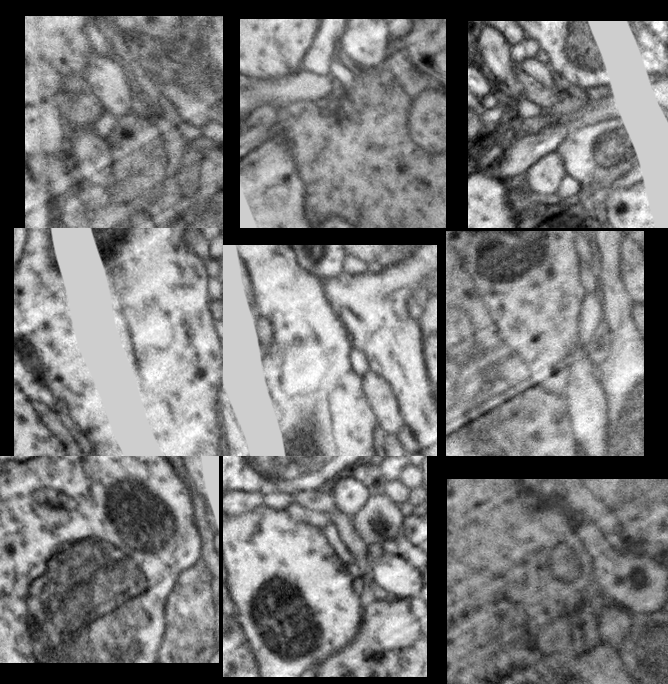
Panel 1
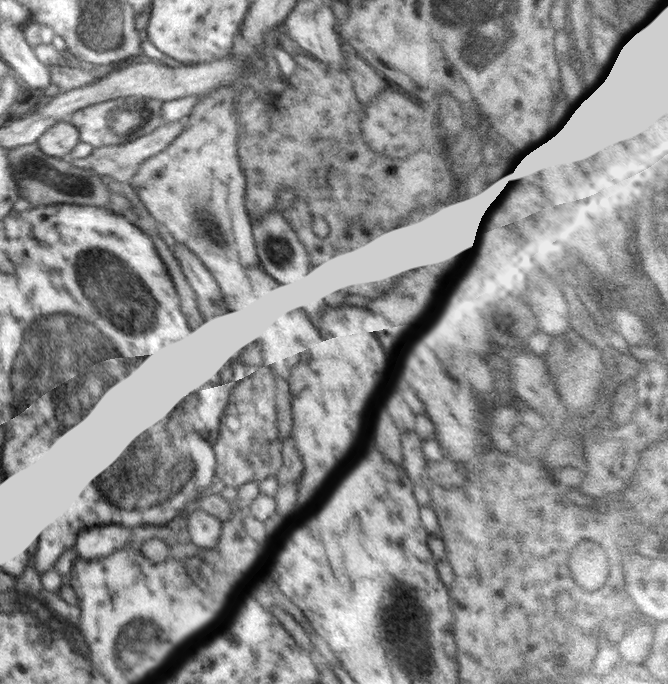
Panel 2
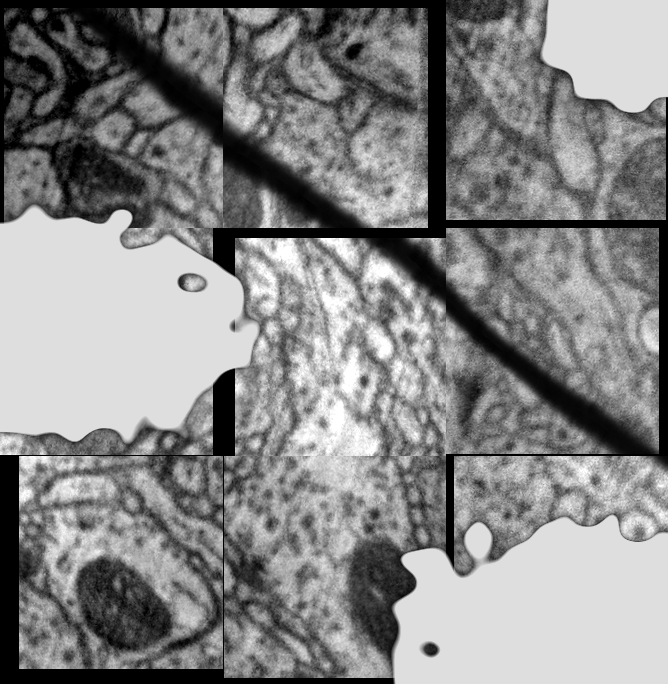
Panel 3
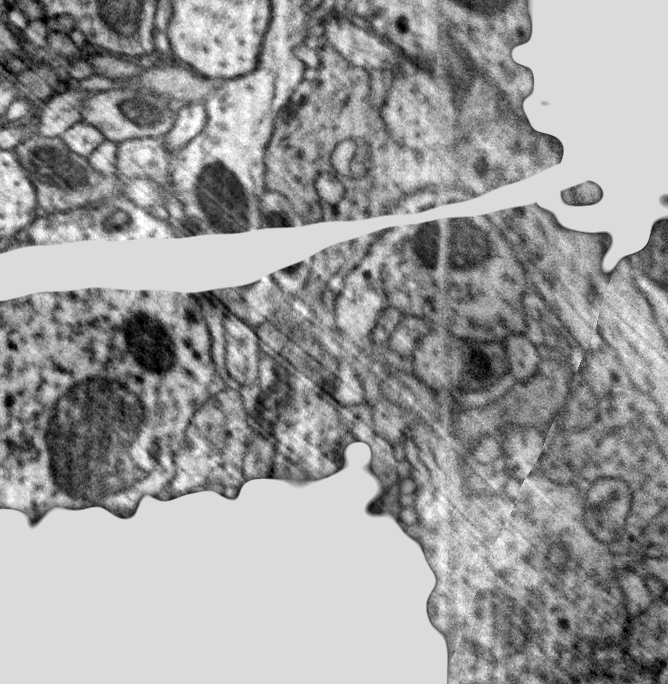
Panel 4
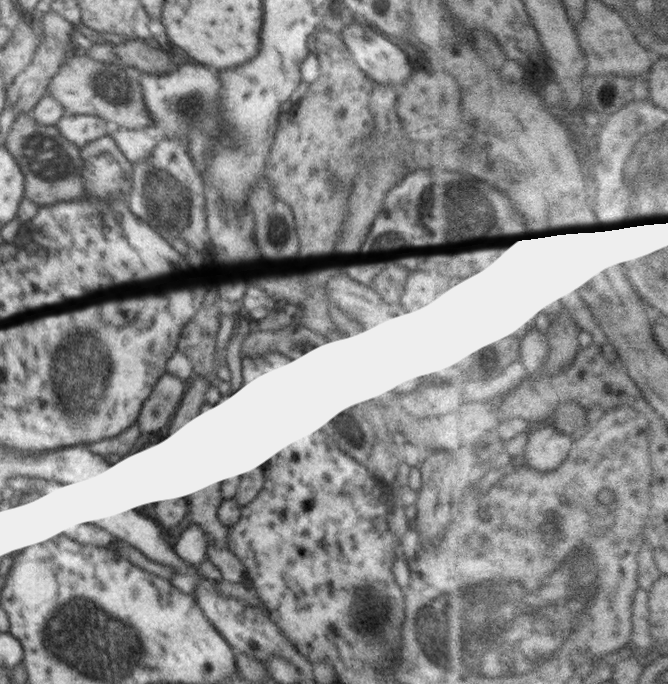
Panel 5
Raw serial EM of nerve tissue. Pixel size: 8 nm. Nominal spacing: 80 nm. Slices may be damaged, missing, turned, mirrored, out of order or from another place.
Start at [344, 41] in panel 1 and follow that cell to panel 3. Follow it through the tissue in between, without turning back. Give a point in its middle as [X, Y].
[303, 63]

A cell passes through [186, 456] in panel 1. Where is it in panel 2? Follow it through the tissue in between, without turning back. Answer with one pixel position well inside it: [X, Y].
[199, 276]

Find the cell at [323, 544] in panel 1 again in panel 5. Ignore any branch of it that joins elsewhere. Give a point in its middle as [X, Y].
[89, 624]

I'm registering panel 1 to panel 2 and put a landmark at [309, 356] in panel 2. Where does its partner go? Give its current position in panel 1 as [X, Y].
[282, 345]

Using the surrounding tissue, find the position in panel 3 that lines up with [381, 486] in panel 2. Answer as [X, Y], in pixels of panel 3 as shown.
[378, 476]

